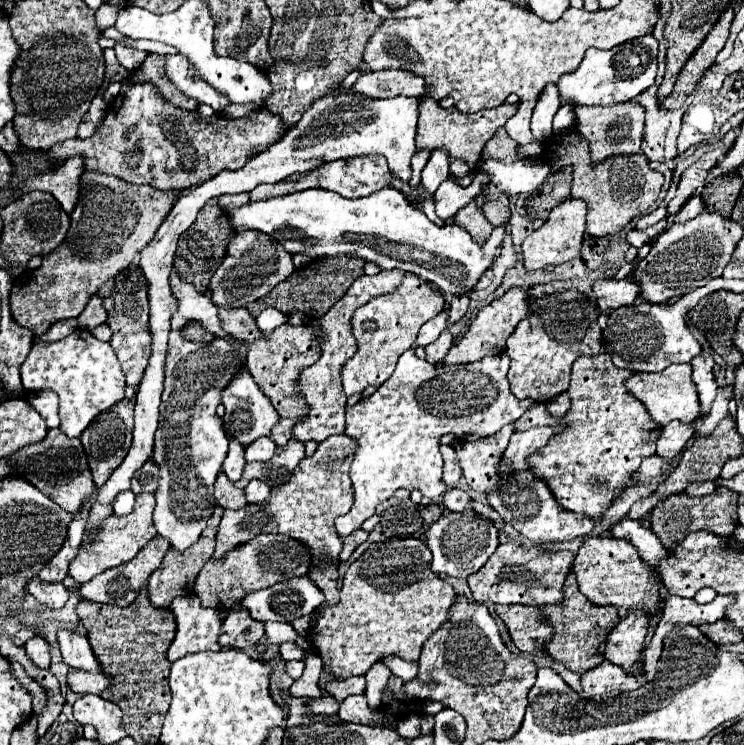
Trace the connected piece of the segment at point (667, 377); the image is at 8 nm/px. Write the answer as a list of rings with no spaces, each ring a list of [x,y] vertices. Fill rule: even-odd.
[[[672,364],[660,374],[634,374],[626,382],[626,388],[630,394],[634,394],[646,406],[648,414],[660,426],[666,426],[672,420],[682,420],[686,424],[692,424],[698,416],[702,416],[702,410],[698,404],[698,392],[694,392],[690,364]]]

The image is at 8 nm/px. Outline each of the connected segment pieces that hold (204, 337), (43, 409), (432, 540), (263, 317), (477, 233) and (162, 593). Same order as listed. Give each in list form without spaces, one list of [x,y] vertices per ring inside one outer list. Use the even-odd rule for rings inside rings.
[[[190,322],[188,326],[184,326],[182,336],[190,342],[212,342],[214,340],[214,336],[208,330],[204,330],[198,322]]]
[[[42,390],[42,392],[34,392],[28,394],[30,404],[44,416],[48,428],[58,428],[60,420],[58,420],[58,394],[50,392],[50,390]]]
[[[466,508],[464,512],[446,512],[426,530],[426,544],[432,550],[432,572],[446,574],[454,578],[468,578],[470,574],[478,572],[484,562],[494,554],[498,548],[498,530],[492,520],[476,514],[474,510]]]
[[[272,308],[272,310],[264,310],[264,312],[262,312],[262,314],[256,318],[256,322],[258,322],[258,326],[260,326],[262,334],[264,334],[264,332],[268,334],[268,332],[272,332],[274,328],[278,328],[280,324],[288,322],[288,316]]]
[[[472,200],[468,206],[464,206],[456,216],[454,216],[456,224],[466,228],[466,232],[470,232],[470,236],[474,236],[478,240],[478,244],[482,244],[482,240],[490,238],[490,232],[494,230],[494,226],[484,218],[484,214],[478,210],[476,200]]]
[[[216,506],[214,514],[210,516],[210,524],[204,528],[204,532],[202,532],[202,536],[198,538],[198,542],[192,544],[186,552],[174,552],[174,548],[170,548],[170,550],[166,552],[166,556],[164,556],[160,568],[152,572],[150,582],[148,582],[148,584],[150,584],[150,590],[148,590],[148,592],[150,592],[150,602],[152,602],[152,604],[156,604],[158,608],[168,608],[174,598],[192,594],[192,586],[194,586],[194,580],[196,580],[198,572],[202,570],[202,566],[204,566],[204,564],[212,558],[212,554],[214,554],[214,546],[216,546],[214,540],[216,540],[216,532],[218,532],[218,524],[220,524],[222,512],[224,512],[224,510],[222,510],[220,506]]]

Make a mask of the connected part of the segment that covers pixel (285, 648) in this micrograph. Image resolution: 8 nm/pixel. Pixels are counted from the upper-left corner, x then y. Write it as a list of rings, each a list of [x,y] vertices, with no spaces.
[[[286,642],[280,645],[280,654],[285,661],[304,660],[306,652],[295,642]]]

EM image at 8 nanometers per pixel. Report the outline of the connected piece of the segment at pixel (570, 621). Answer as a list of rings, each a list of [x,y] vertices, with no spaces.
[[[574,572],[568,574],[566,578],[566,586],[564,586],[564,602],[558,606],[538,606],[542,610],[542,614],[546,616],[546,620],[550,622],[550,626],[554,628],[554,638],[550,644],[546,644],[548,654],[564,664],[568,670],[576,672],[576,674],[584,674],[586,670],[598,666],[604,660],[604,654],[600,652],[600,646],[604,644],[608,632],[612,632],[612,628],[620,622],[616,608],[612,606],[596,606],[592,604],[580,590],[576,584],[576,576]]]

